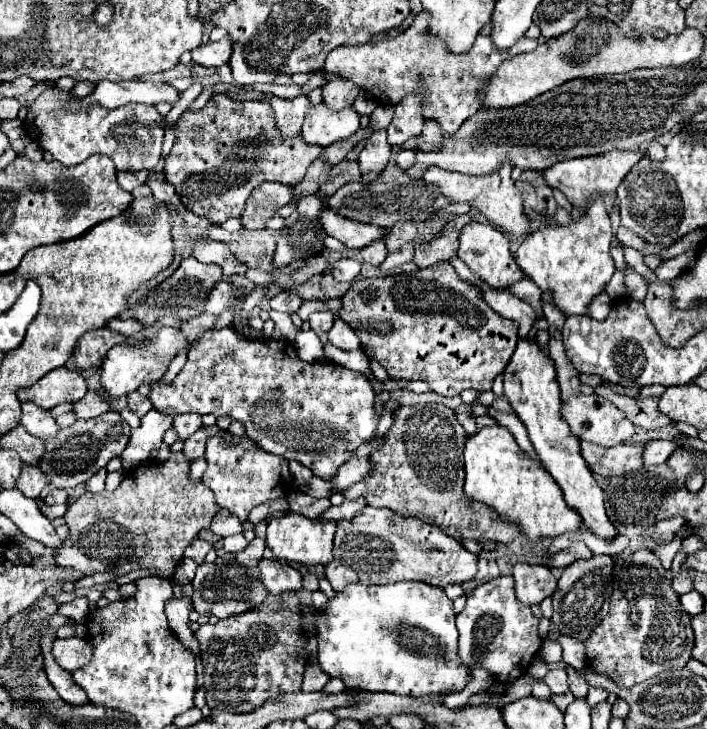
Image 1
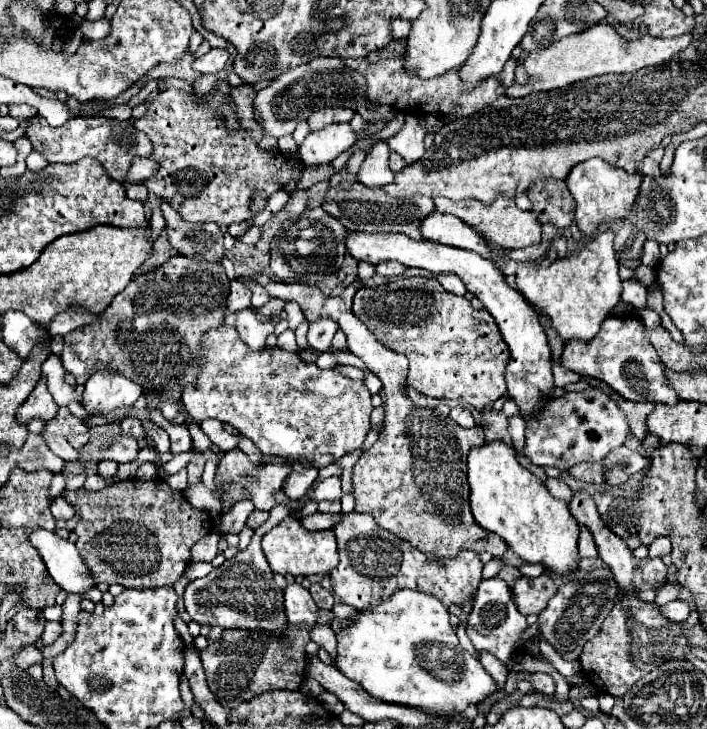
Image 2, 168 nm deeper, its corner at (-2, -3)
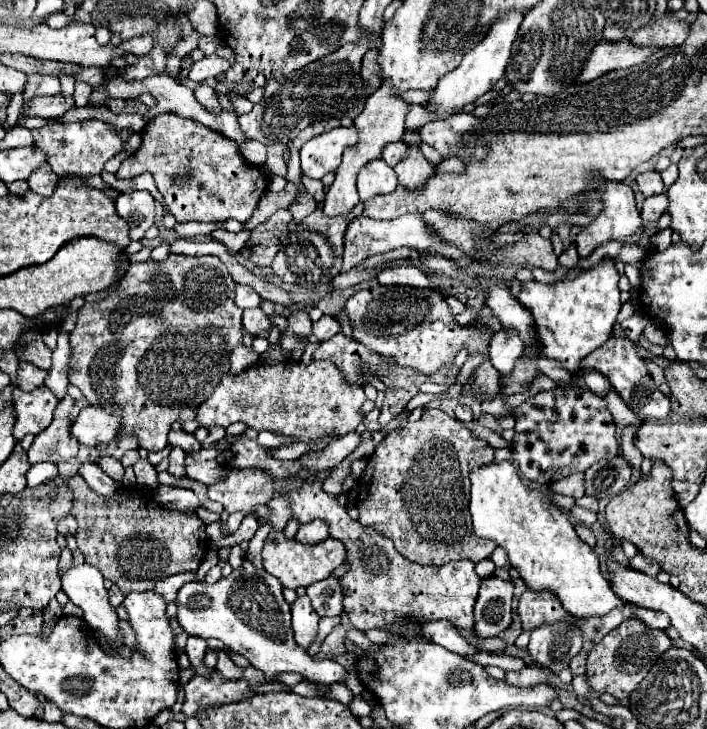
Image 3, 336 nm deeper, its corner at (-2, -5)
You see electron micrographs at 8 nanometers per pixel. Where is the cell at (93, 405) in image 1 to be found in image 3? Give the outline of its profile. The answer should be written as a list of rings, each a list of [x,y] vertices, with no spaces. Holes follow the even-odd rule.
[[[64,397],[58,407],[54,421],[42,433],[36,435],[32,447],[28,449],[30,465],[36,463],[64,463],[76,457],[78,443],[70,435],[70,411],[74,407],[72,397]]]

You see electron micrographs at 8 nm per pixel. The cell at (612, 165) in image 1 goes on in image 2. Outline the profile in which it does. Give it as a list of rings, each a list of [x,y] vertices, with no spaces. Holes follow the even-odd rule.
[[[588,159],[572,167],[572,171],[566,177],[566,185],[576,201],[576,223],[580,231],[592,235],[602,221],[616,223],[624,217],[630,217],[630,209],[638,193],[640,181],[640,173],[624,173],[624,169],[616,169],[614,165],[608,165],[602,159]]]

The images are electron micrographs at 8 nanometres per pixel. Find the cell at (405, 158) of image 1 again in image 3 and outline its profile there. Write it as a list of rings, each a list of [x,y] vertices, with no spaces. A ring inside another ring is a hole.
[[[404,141],[390,143],[390,145],[384,147],[382,161],[386,161],[390,167],[396,167],[400,163],[400,159],[406,159],[408,157],[408,151],[410,151],[410,147]]]

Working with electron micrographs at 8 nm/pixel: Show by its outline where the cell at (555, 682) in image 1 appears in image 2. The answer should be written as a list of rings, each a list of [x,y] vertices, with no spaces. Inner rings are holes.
[[[536,673],[536,675],[532,675],[530,683],[534,685],[536,691],[542,691],[542,693],[546,693],[546,695],[554,695],[554,691],[556,691],[554,679],[552,679],[548,673]]]

